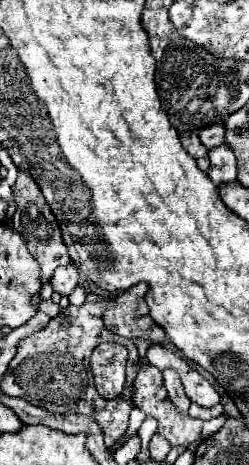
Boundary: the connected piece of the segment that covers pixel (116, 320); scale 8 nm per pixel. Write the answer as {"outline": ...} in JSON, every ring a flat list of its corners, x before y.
{"outline":[[139,283,127,291,123,291,113,307,105,309,103,321,105,325,121,337,143,337,151,343,163,343,165,333,163,329,149,317,149,309,145,303,145,291,147,285]]}

